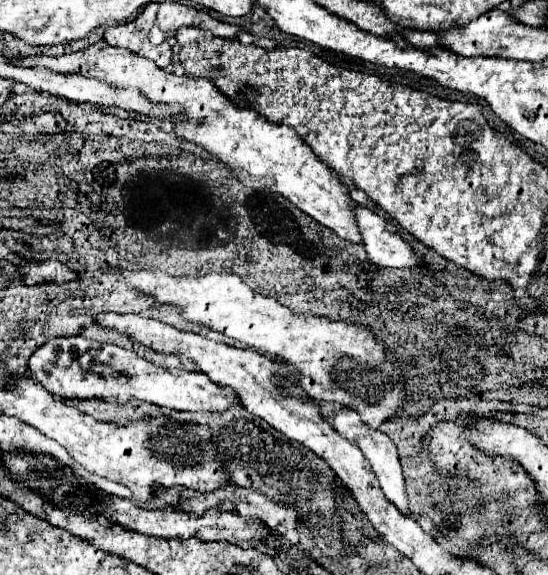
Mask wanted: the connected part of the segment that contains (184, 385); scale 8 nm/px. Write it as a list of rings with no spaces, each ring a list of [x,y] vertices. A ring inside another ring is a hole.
[[[85,337],[53,338],[31,355],[27,365],[35,373],[35,381],[39,381],[51,395],[61,399],[103,397],[113,403],[143,399],[177,411],[225,411],[237,401],[231,389],[215,385],[201,371],[191,373],[181,369],[161,369],[137,357],[133,351]]]

